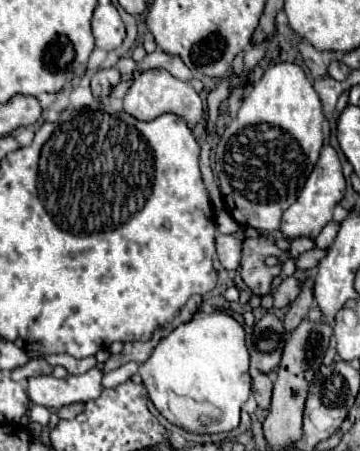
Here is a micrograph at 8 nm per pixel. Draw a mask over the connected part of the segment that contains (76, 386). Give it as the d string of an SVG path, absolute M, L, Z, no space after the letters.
M92 367L84 375L68 375L66 379L56 379L52 375L30 377L26 393L36 405L60 409L64 405L72 405L78 401L86 403L90 399L96 399L102 391L100 379L102 373L98 367Z

